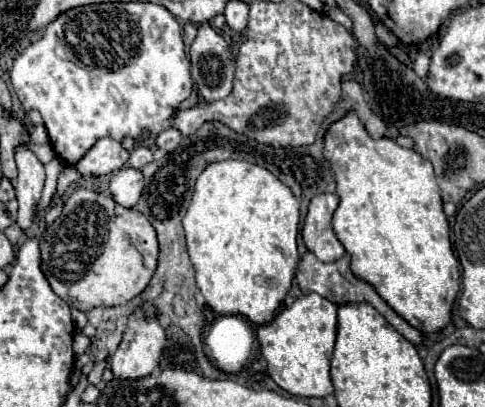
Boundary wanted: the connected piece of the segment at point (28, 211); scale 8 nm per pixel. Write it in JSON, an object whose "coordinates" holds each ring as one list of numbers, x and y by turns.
{"coordinates":[[21,145,17,149,17,201,19,201,19,217,17,217,17,225,21,229,29,229,35,221,35,209,39,205,41,199,41,191,43,191,43,183,45,183,45,169,43,163,25,147]]}

